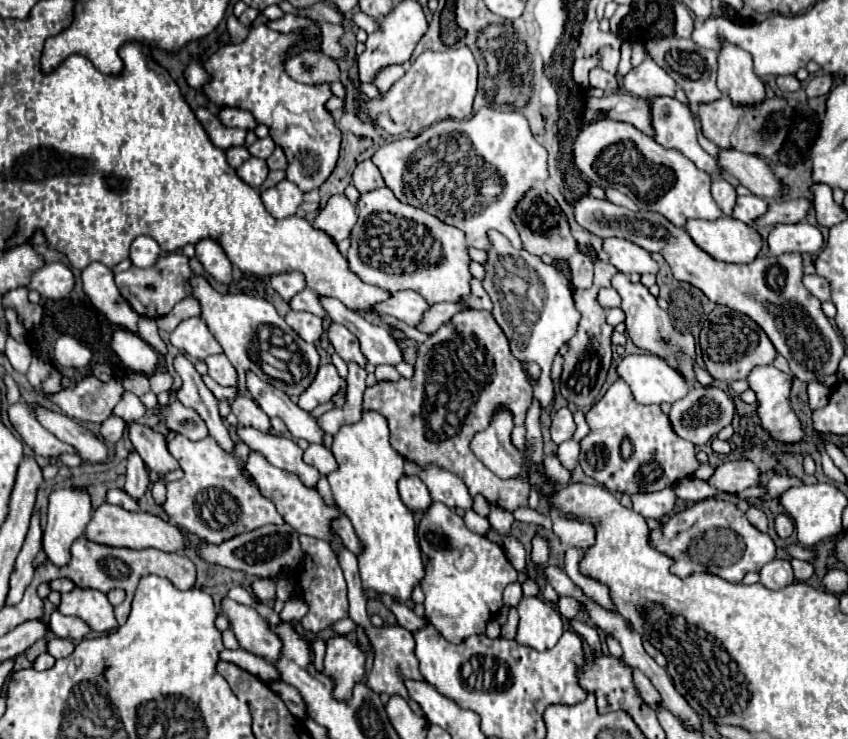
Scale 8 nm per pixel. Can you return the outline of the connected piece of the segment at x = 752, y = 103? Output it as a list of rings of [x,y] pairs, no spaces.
[[[724,43],[718,55],[718,89],[736,103],[736,107],[756,107],[766,99],[766,87],[752,71],[752,57]]]

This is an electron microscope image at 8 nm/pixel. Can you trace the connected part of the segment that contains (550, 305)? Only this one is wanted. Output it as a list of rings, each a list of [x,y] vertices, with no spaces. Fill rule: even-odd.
[[[488,231],[488,241],[490,247],[486,251],[486,263],[482,265],[486,271],[482,287],[492,299],[492,317],[504,331],[512,355],[524,369],[528,369],[528,363],[540,365],[540,379],[528,375],[528,381],[532,383],[532,397],[544,411],[554,403],[554,383],[550,375],[552,361],[560,347],[576,333],[580,311],[576,311],[566,277],[554,265],[544,263],[538,255],[532,255],[526,249],[512,247],[512,243],[496,231]]]

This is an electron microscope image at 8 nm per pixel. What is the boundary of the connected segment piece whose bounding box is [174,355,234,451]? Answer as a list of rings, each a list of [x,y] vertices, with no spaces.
[[[178,355],[174,359],[174,367],[184,381],[176,393],[176,399],[184,403],[184,407],[192,407],[204,419],[208,433],[220,443],[220,447],[224,447],[226,451],[232,451],[234,441],[228,437],[222,417],[218,415],[218,401],[212,395],[212,391],[204,385],[200,373],[194,369],[194,365],[184,355]]]

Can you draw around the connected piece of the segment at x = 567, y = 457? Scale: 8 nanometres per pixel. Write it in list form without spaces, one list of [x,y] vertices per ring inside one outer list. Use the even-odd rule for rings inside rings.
[[[564,441],[560,447],[558,447],[558,459],[560,463],[570,471],[570,475],[574,473],[574,467],[578,465],[578,451],[580,451],[580,445],[576,441]]]

